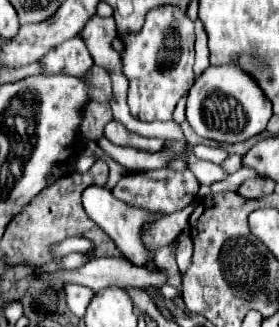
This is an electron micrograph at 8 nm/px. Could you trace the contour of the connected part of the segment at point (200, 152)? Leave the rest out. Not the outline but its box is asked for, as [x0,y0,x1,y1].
[193,143,227,163]

